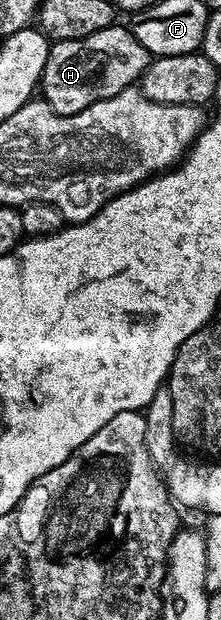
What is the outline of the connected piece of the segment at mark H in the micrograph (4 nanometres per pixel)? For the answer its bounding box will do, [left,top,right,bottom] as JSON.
[41,27,153,116]

